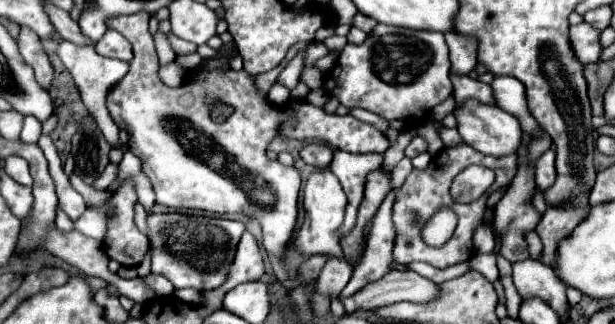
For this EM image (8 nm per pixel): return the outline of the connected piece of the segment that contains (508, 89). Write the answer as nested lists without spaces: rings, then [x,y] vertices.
[[[494,76],[492,90],[494,90],[494,96],[498,98],[498,106],[510,112],[512,116],[516,116],[526,134],[536,132],[538,122],[528,110],[524,84],[520,80],[516,80],[514,76]]]

